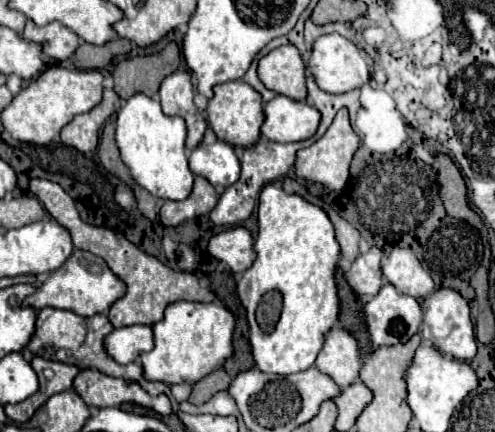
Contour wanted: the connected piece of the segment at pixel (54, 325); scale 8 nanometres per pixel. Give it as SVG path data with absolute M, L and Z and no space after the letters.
M40 309L38 311L38 319L36 319L36 333L32 335L28 349L42 357L42 359L50 359L50 361L62 361L68 365L76 365L78 369L96 369L100 373L106 373L110 377L122 377L128 381L138 381L146 393L150 395L158 395L158 393L166 393L172 399L170 393L170 385L166 383L152 383L148 379L144 379L142 367L140 363L128 363L128 365L120 365L116 363L104 349L104 337L108 333L112 333L112 323L106 315L92 315L92 317L82 317L76 315L72 311L60 311L60 309Z

